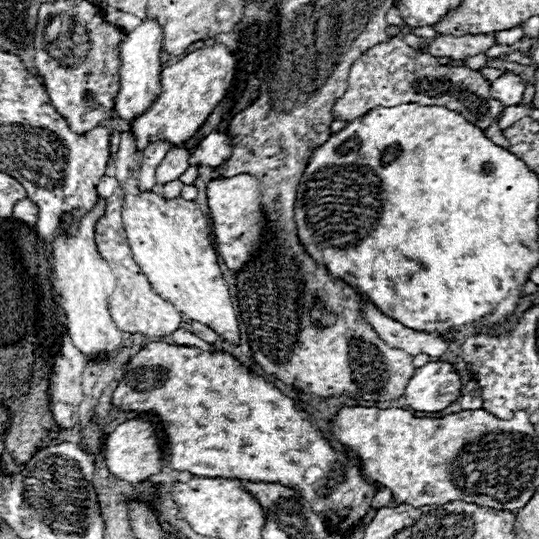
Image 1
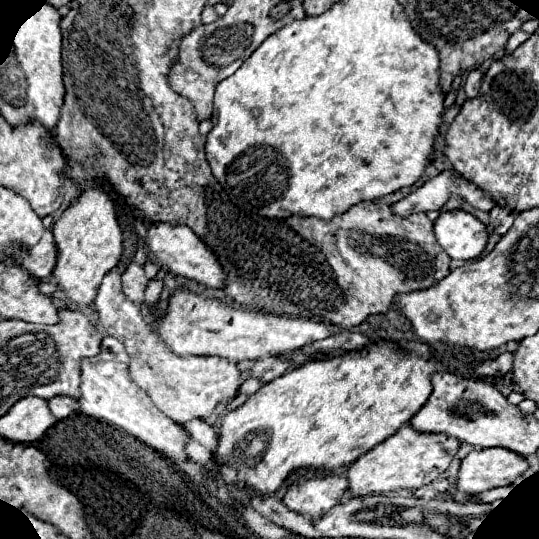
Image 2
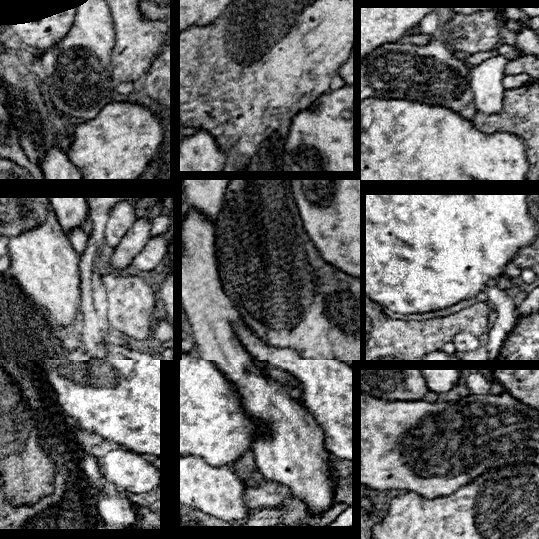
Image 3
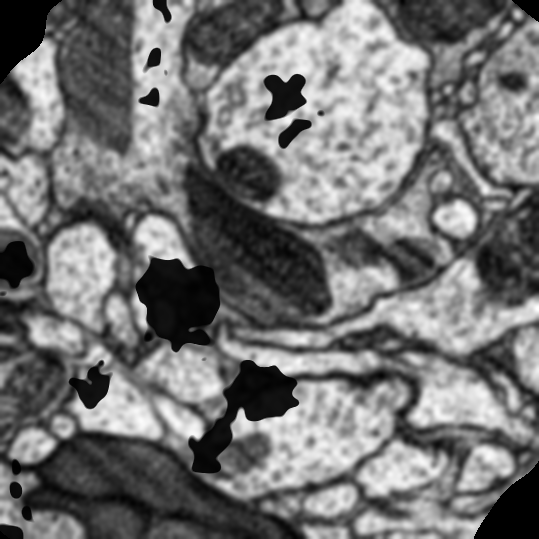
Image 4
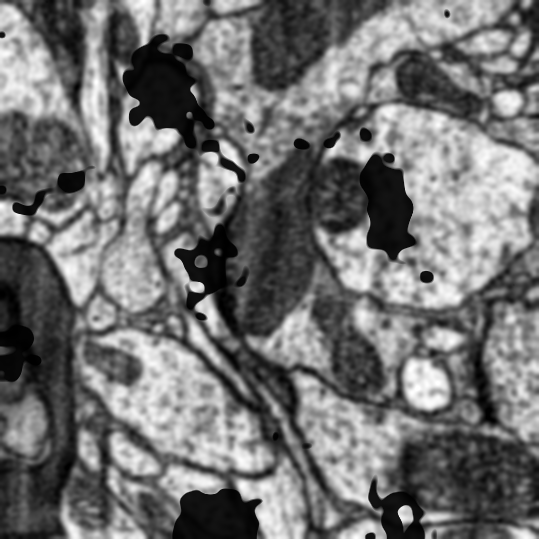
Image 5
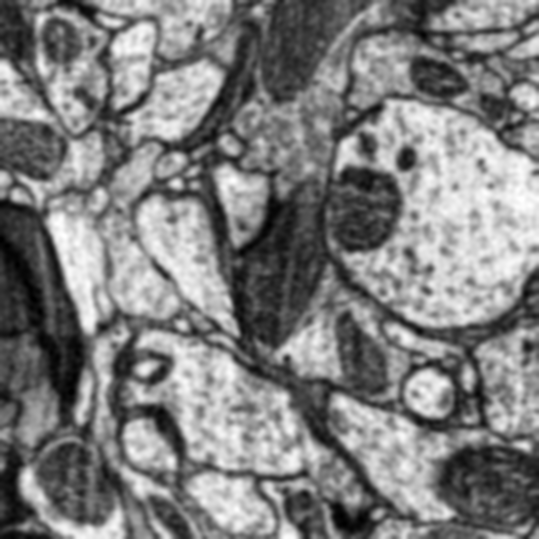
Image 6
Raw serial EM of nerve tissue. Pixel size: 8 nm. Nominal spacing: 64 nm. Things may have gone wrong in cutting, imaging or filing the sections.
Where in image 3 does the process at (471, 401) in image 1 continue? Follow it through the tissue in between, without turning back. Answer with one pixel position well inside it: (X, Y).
(478, 384)

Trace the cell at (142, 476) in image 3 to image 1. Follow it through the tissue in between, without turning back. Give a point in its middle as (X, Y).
(133, 453)

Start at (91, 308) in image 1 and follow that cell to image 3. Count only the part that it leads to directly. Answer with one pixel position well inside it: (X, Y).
(43, 261)

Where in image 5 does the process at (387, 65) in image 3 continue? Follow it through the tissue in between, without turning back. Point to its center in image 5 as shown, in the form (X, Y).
(453, 87)

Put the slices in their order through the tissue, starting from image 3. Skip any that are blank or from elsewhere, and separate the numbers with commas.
3, 4, 5, 2, 6, 1

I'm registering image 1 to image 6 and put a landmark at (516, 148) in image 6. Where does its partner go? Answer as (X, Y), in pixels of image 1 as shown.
(498, 143)

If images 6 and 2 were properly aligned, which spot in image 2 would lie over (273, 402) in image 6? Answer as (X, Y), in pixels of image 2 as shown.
(384, 352)

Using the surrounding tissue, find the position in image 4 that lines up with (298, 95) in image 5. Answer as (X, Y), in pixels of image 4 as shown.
(152, 146)

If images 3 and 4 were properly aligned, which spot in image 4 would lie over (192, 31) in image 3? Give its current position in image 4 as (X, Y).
(60, 151)

